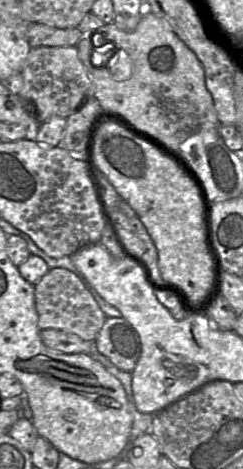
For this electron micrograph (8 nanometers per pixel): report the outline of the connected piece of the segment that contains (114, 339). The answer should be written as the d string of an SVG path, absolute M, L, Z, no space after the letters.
M107 318L94 343L96 350L118 369L133 372L141 354L141 342L126 319Z

